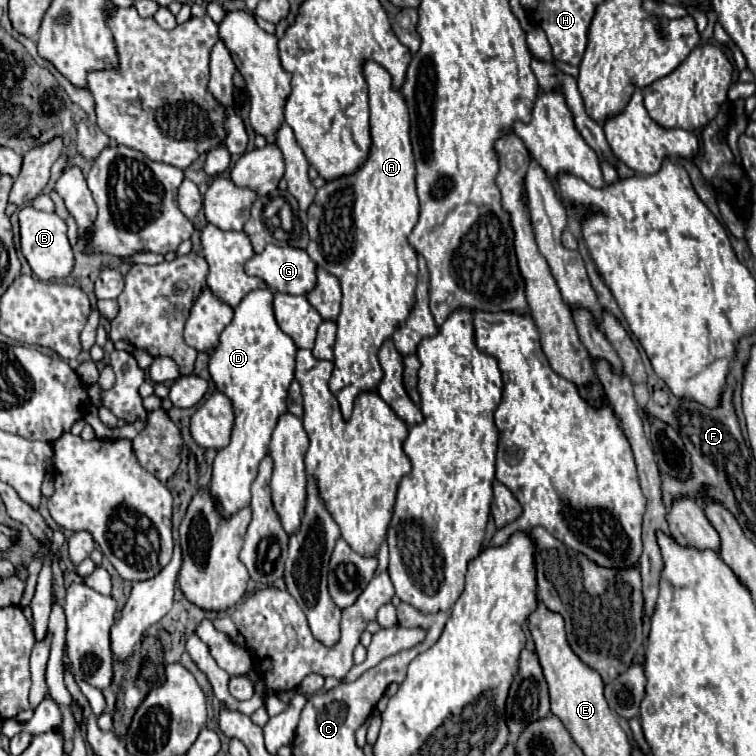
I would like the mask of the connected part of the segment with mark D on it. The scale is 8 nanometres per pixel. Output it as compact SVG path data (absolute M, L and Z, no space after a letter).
M250 291L234 309L234 319L220 333L218 345L210 353L210 375L216 387L230 397L236 413L230 445L220 449L214 459L210 491L224 517L250 503L250 485L258 463L268 453L270 437L278 417L286 411L288 387L294 379L296 345L280 331L272 311L272 291Z

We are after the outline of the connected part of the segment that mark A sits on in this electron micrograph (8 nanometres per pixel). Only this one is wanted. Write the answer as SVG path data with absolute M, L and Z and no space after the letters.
M364 61L362 73L370 93L370 153L366 161L358 167L358 171L326 181L326 185L316 191L316 197L308 209L310 243L306 251L318 267L338 277L342 285L342 311L336 319L338 333L334 345L334 371L330 379L330 391L338 399L344 419L352 415L354 397L362 391L376 389L378 381L382 379L378 349L386 339L392 337L394 329L406 321L410 307L414 305L414 289L418 275L416 251L408 243L408 235L420 215L420 203L416 199L414 185L416 165L410 141L408 103L402 91L392 87L392 75L388 75L388 71L376 61Z

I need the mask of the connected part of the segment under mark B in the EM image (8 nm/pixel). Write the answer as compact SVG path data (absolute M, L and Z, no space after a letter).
M24 207L18 213L18 221L20 221L20 247L22 247L22 255L26 257L28 265L32 267L34 275L42 281L48 279L62 279L72 271L74 265L74 255L72 255L72 247L66 239L66 223L56 215L56 213L46 213L46 211L38 211L34 207Z

